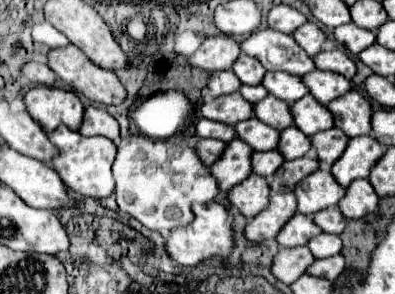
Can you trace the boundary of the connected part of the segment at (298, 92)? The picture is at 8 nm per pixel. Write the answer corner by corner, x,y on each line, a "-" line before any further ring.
266,72
262,78
262,86
268,90
268,94
272,94
288,104
296,102
298,98
308,94
302,80
286,74
286,72

